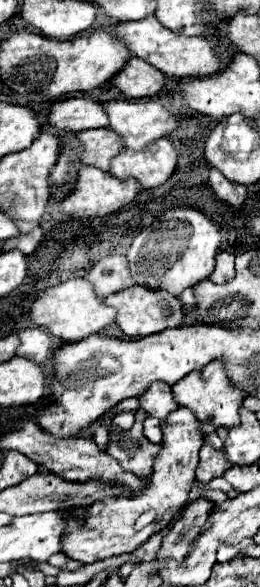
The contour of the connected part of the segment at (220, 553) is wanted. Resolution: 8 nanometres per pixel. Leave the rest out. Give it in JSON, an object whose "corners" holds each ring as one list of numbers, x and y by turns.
{"corners":[[220,543,217,550,216,559,218,562,224,562,232,559,236,556,236,554,239,554,239,550,235,548,235,545]]}

